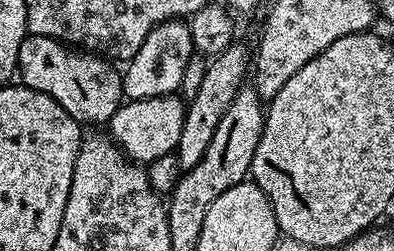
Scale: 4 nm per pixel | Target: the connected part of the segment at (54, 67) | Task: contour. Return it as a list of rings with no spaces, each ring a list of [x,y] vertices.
[[[26,35],[23,43],[19,43],[17,73],[20,84],[43,95],[51,95],[51,99],[55,99],[67,115],[86,126],[97,125],[100,121],[101,124],[108,123],[122,105],[125,82],[116,67],[116,64],[98,54],[70,47],[63,41],[43,35]]]

